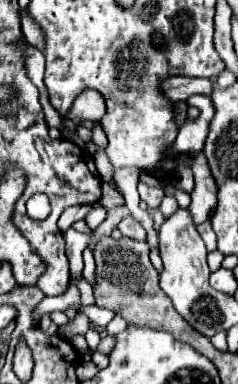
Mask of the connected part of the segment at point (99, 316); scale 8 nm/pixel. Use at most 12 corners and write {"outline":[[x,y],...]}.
{"outline":[[98,306],[82,308],[84,314],[106,327],[114,318],[112,310],[102,310]]}

